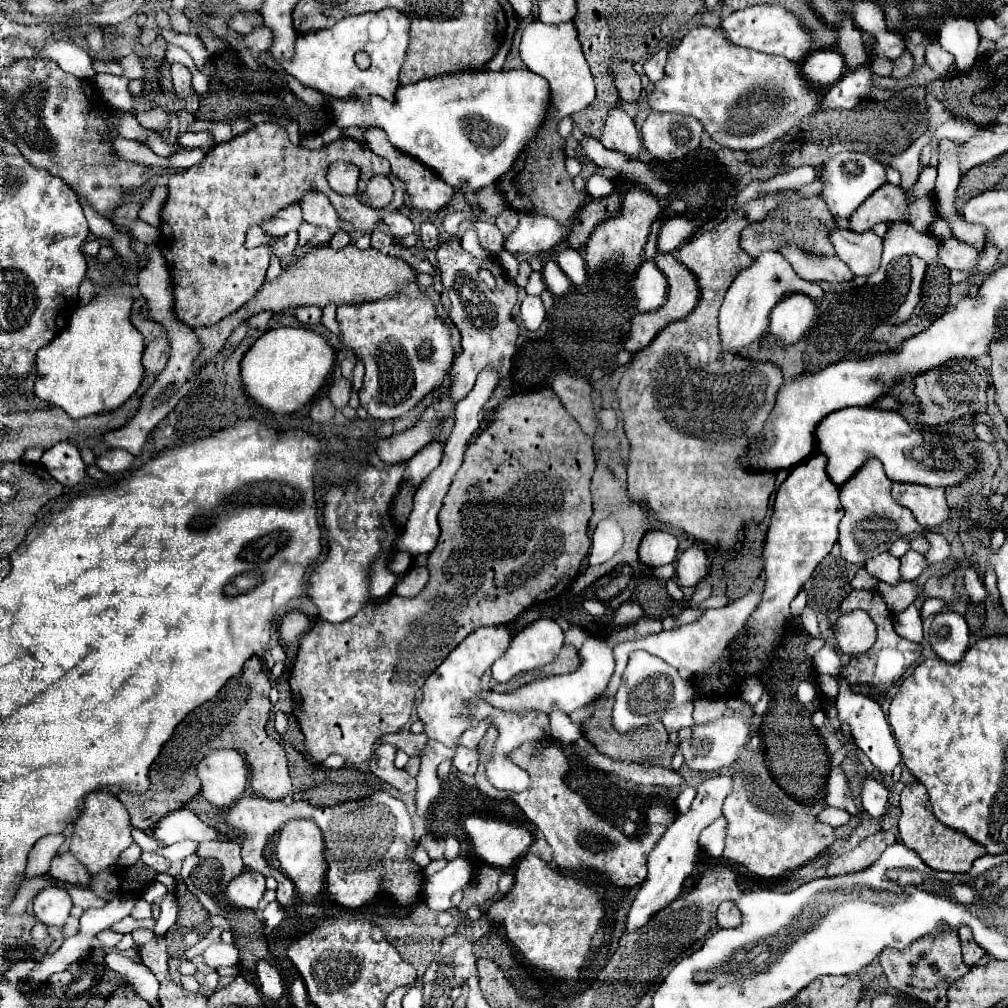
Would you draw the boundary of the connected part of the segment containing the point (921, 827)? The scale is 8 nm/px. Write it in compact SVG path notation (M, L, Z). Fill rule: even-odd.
M914 782L902 790L900 810L902 810L900 822L898 822L900 838L902 838L904 846L914 850L926 866L930 866L934 870L942 870L942 872L968 872L972 868L972 862L986 854L984 846L972 842L962 832L952 832L942 822L936 822L930 802L928 802L928 794L920 782Z

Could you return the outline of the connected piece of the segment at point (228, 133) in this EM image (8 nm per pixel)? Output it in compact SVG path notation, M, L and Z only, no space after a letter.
M216 122L214 128L212 128L212 134L216 138L216 142L226 142L230 138L234 138L232 134L232 126L228 122Z

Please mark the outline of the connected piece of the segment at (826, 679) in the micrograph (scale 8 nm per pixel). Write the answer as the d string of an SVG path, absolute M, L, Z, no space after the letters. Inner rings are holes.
M820 676L818 678L818 688L830 698L836 698L836 694L838 694L838 686L836 686L836 680L832 676Z

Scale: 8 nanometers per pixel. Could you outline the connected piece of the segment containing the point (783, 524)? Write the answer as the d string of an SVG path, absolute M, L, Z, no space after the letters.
M816 452L806 462L792 468L786 482L778 488L774 518L768 526L768 538L764 548L766 586L760 606L752 612L738 638L732 642L730 656L734 660L734 674L742 682L750 676L758 676L770 662L772 650L778 646L784 624L791 618L790 603L802 590L804 582L812 576L814 568L830 554L838 540L838 522L844 516L840 506L840 486L828 478L828 458Z

